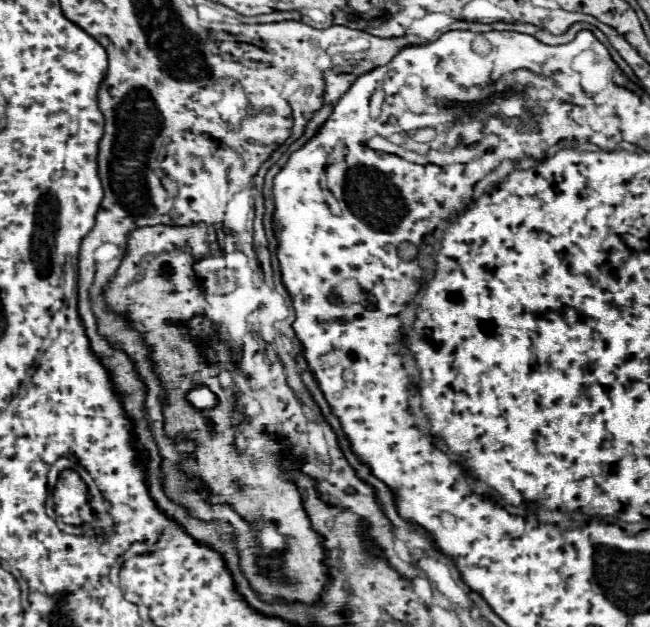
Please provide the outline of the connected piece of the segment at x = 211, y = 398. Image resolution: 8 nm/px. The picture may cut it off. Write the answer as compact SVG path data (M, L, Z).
M194 386L186 392L186 400L198 408L198 410L212 410L216 404L218 404L218 398L214 392L208 390L208 386Z

